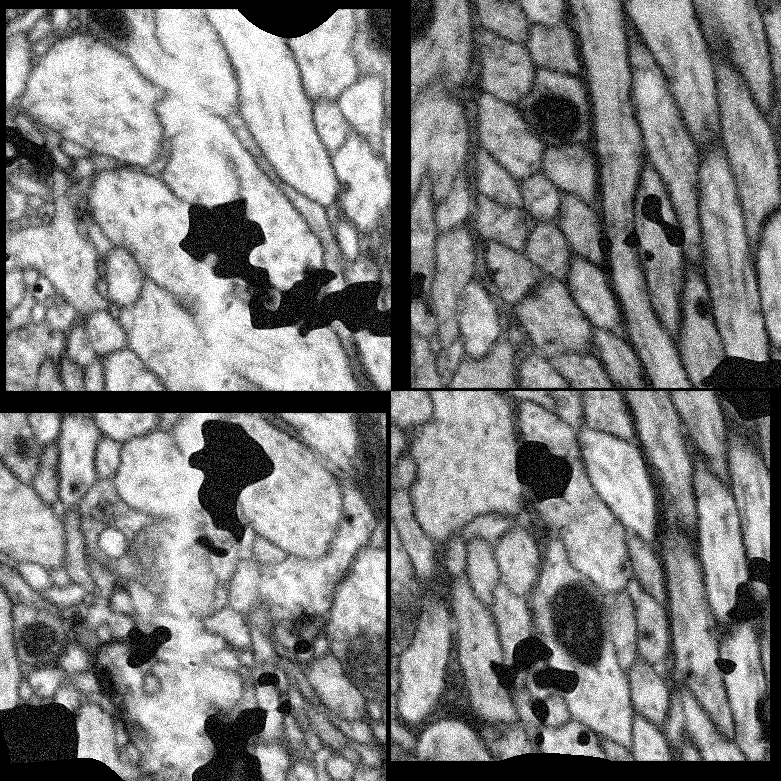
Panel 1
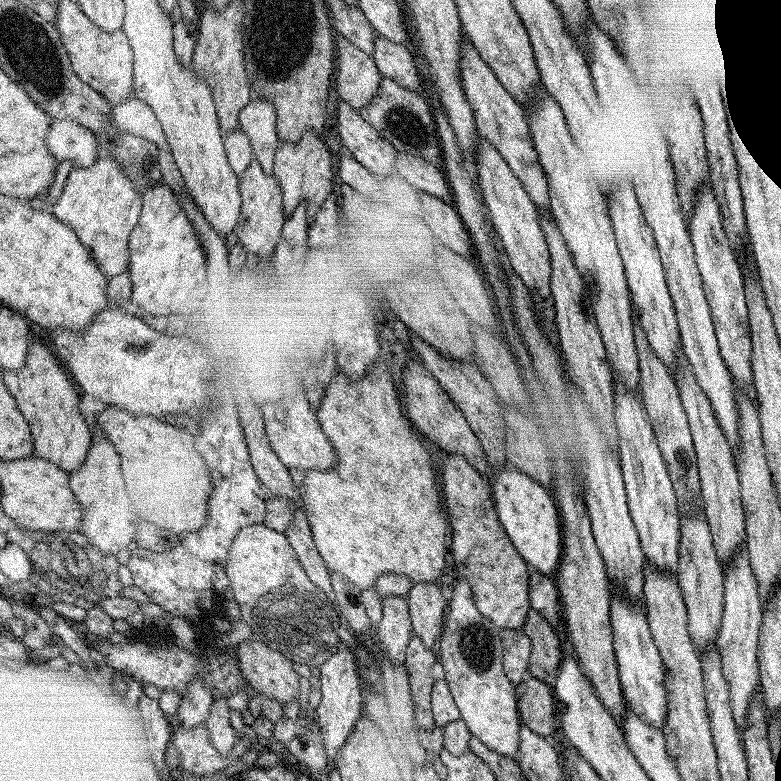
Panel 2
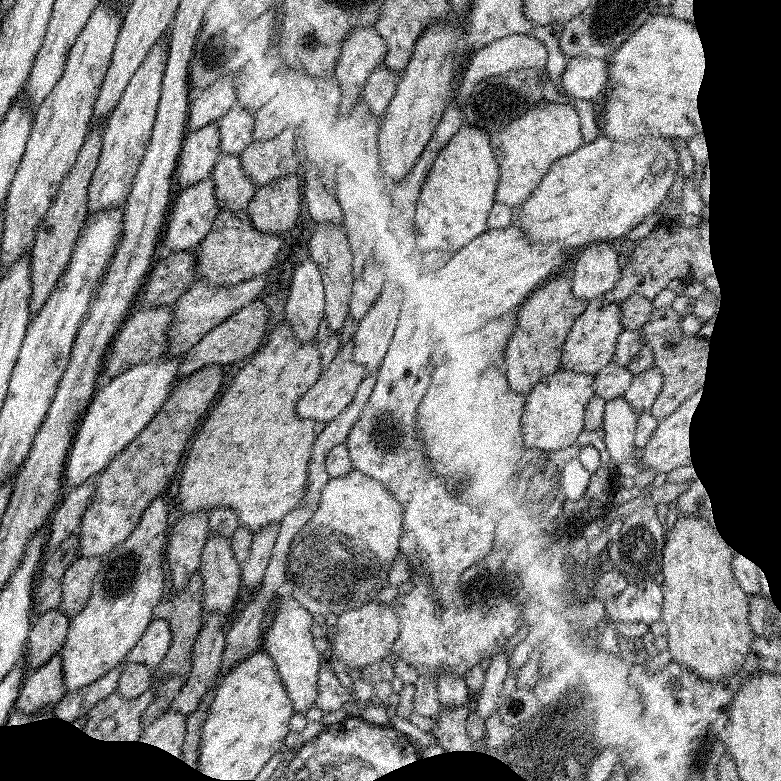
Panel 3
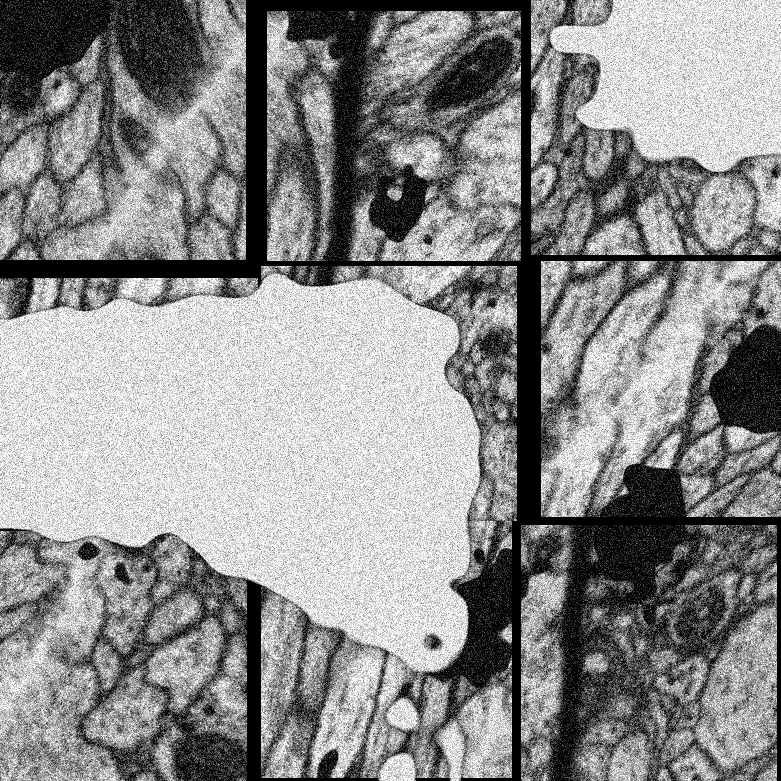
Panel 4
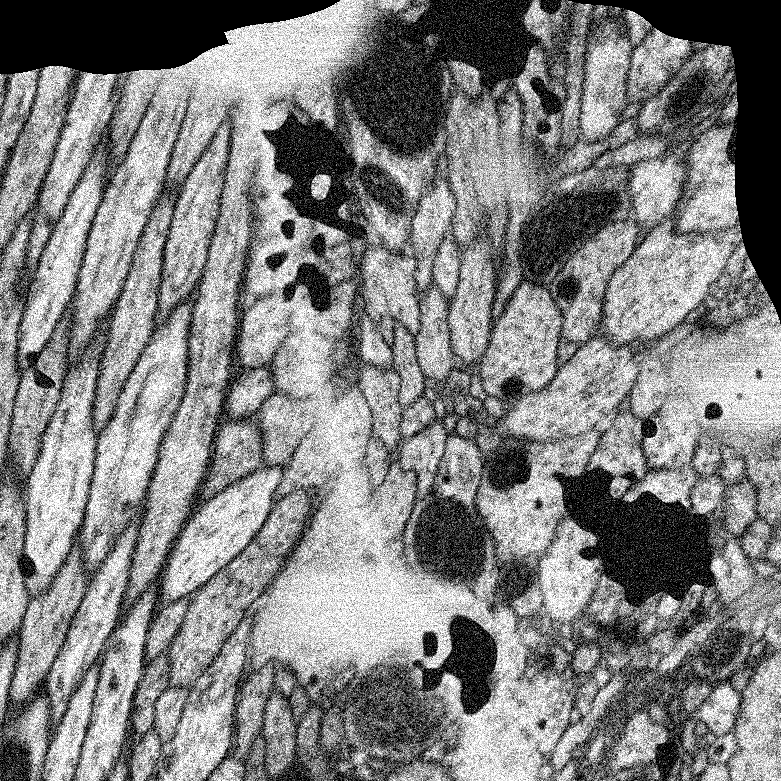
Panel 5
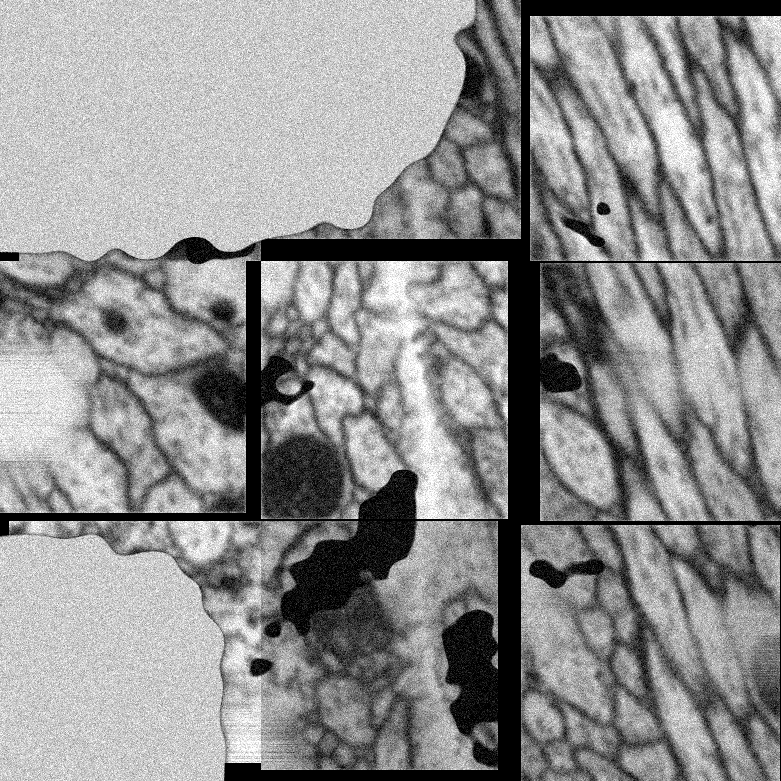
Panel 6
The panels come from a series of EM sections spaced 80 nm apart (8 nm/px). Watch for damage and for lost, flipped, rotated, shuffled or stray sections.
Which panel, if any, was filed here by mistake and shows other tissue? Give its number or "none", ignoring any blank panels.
none

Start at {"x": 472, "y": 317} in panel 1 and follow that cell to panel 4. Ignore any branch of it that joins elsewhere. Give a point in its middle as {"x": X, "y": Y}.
{"x": 76, "y": 628}

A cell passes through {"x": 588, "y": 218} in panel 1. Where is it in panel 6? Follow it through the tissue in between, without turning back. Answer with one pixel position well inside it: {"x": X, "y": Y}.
{"x": 487, "y": 165}

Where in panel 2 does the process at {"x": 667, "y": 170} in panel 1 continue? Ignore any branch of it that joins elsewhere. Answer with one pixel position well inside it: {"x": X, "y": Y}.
{"x": 499, "y": 121}

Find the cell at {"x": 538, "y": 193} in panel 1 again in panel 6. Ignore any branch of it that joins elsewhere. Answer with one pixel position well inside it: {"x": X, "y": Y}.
{"x": 447, "y": 165}

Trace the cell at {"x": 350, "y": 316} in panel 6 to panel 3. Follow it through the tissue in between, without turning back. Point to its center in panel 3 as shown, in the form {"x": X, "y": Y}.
{"x": 359, "y": 225}

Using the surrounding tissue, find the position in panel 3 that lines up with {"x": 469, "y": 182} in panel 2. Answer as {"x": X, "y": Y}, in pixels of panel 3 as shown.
{"x": 159, "y": 119}

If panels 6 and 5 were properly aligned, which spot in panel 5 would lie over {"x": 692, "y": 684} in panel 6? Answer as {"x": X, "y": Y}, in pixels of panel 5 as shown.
{"x": 95, "y": 774}

